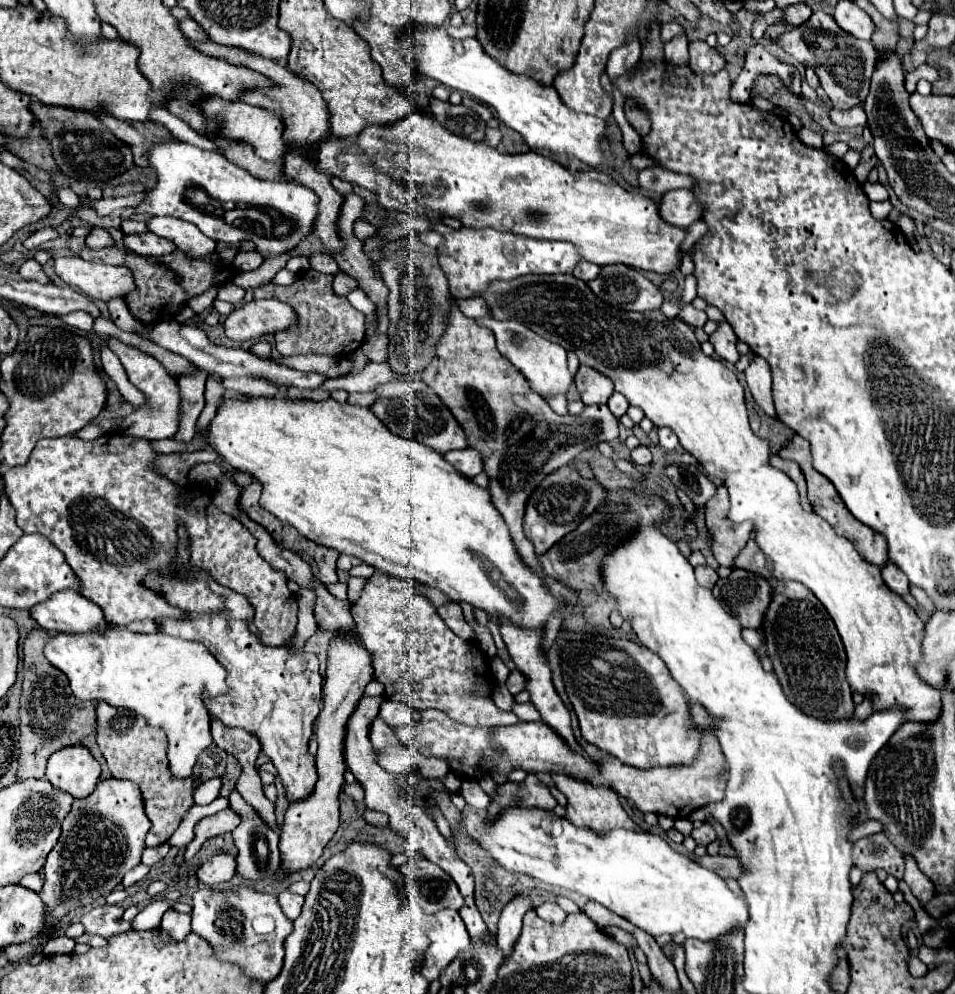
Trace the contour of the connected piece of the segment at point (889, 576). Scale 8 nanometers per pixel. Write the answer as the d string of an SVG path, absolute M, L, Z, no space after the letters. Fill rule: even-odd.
M888 562L884 568L882 568L882 578L886 582L886 586L890 590L894 590L898 596L904 596L904 594L910 594L910 582L904 574L900 574L900 570L896 566L892 566L892 562Z

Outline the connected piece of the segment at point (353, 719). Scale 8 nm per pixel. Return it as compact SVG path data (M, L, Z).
M362 696L362 700L358 702L354 714L350 716L350 722L348 722L348 734L346 734L346 740L344 740L344 758L346 758L346 764L350 768L350 772L356 776L356 780L362 784L364 792L366 792L366 798L364 798L364 804L372 810L380 810L384 814L388 814L390 818L390 826L398 832L404 834L404 838L424 854L426 860L438 864L446 874L452 876L452 880L458 884L460 888L460 894L464 896L464 906L460 908L460 916L470 932L470 938L474 944L488 944L488 928L474 904L474 876L470 872L470 868L446 846L446 840L442 838L442 834L438 832L436 828L436 822L426 814L426 810L418 804L410 804L408 800L408 794L414 794L416 798L424 800L430 792L438 792L442 790L442 784L436 782L436 780L428 780L424 778L422 774L416 774L416 772L408 772L408 774L388 774L380 764L378 764L378 754L376 750L372 748L370 744L370 724L376 720L378 716L378 708L382 704L382 696L378 698L368 698L368 696Z

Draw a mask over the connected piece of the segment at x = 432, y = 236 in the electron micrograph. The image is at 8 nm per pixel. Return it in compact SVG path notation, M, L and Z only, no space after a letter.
M418 232L420 240L426 244L426 246L432 246L432 248L440 248L444 244L444 236L440 232Z

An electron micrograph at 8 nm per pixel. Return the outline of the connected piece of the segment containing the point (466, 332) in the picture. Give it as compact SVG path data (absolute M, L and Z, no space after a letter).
M450 300L448 326L444 334L440 336L440 340L436 342L436 356L432 358L428 368L422 372L422 380L450 408L458 424L464 428L470 448L484 454L484 472L490 476L492 502L504 516L508 528L512 530L514 544L520 556L524 558L524 562L532 566L534 570L542 570L538 556L534 554L534 546L526 540L522 532L522 516L524 516L524 506L526 506L528 496L544 480L546 474L558 470L560 466L574 462L574 458L586 448L592 448L598 442L612 442L614 438L618 438L618 420L604 404L586 406L580 416L570 416L570 414L558 416L548 406L548 402L530 388L530 382L498 352L492 330L478 326L476 320L472 318L466 318L454 300Z

